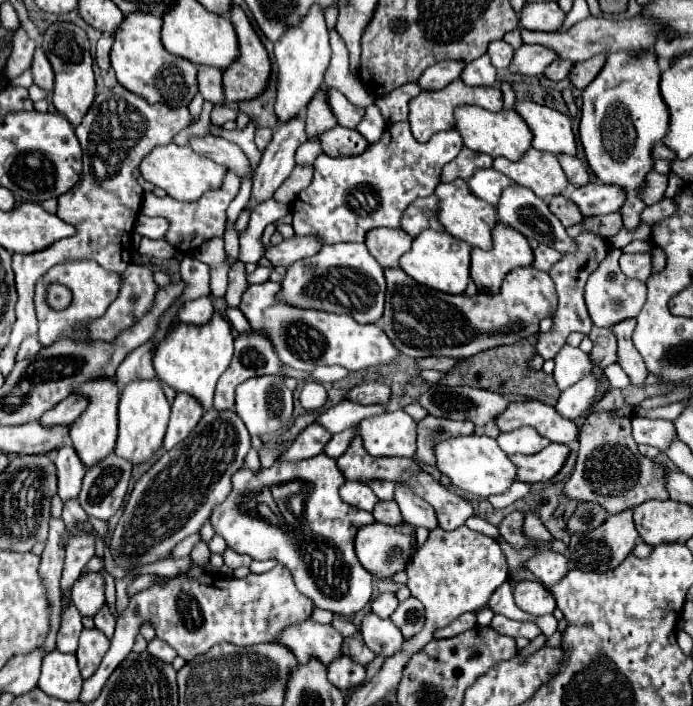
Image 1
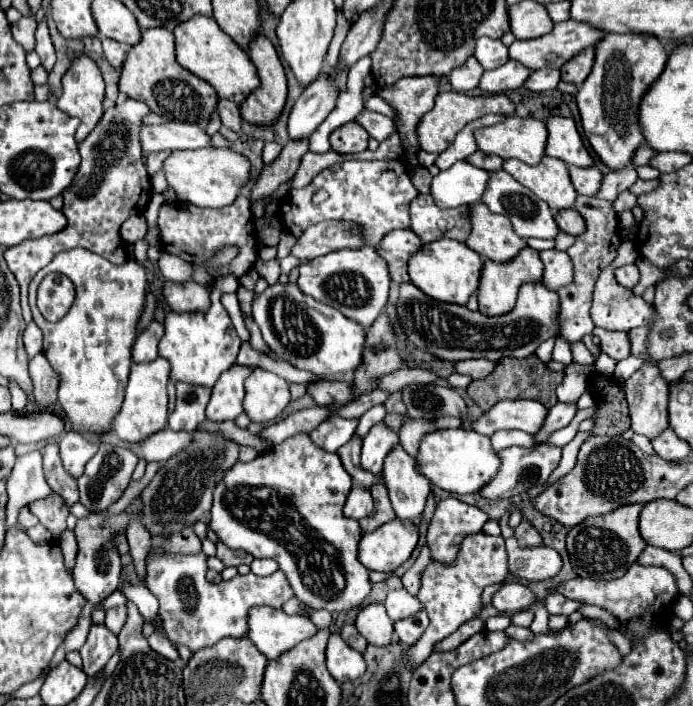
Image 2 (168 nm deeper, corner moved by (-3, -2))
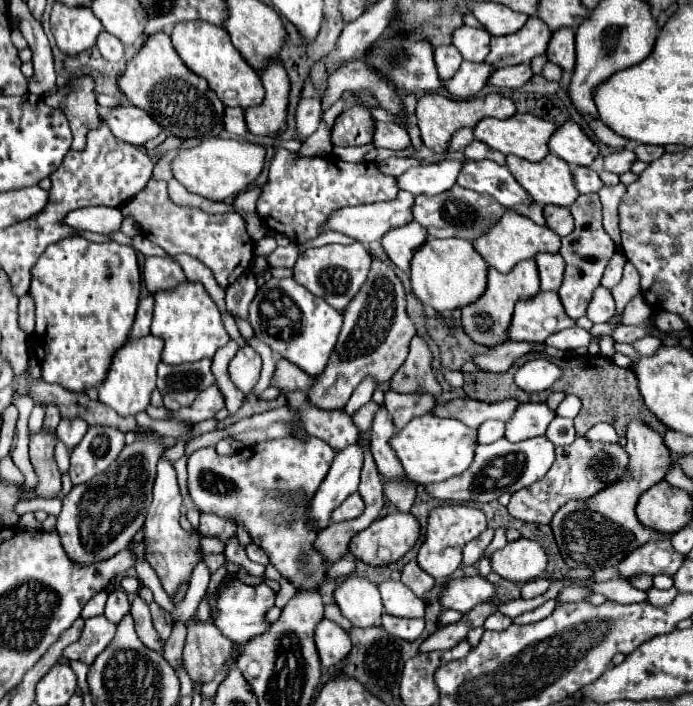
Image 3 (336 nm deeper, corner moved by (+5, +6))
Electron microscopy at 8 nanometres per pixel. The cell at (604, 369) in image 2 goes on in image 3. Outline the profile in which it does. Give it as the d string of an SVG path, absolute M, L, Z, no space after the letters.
M572 327L566 331L558 331L556 335L550 335L548 341L544 341L548 347L556 347L556 349L578 349L578 347L588 347L590 345L590 333L580 329L580 327Z

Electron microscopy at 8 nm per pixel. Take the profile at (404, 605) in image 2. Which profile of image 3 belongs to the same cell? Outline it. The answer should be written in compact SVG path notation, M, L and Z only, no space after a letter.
M382 581L378 583L378 591L382 595L384 611L394 617L424 617L426 603L418 599L402 581Z

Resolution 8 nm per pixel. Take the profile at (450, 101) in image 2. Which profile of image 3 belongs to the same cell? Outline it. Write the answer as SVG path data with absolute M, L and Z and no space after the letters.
M490 93L486 97L476 97L476 99L448 99L448 97L442 97L442 95L424 95L418 101L418 107L416 107L416 123L420 127L424 145L428 149L432 149L434 153L444 155L448 151L452 135L458 129L462 129L462 127L474 129L478 125L478 121L484 119L484 117L508 119L514 113L516 113L516 107L514 107L512 99L506 99L498 93Z

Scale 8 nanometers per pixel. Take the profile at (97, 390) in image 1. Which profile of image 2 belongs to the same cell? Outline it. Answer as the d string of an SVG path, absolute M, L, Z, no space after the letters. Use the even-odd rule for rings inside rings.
M70 249L56 255L56 259L52 259L52 263L40 269L30 283L30 309L34 315L34 323L44 333L44 355L48 357L48 361L52 361L52 367L56 367L56 371L60 371L62 375L60 389L58 389L58 409L70 421L70 429L80 435L102 437L112 431L112 421L118 415L120 405L124 401L124 389L126 389L126 381L128 381L128 373L132 365L130 347L136 337L136 323L144 309L146 287L148 287L146 271L136 261L130 259L124 267L120 267L120 265L108 263L104 257L88 249ZM50 271L68 275L76 287L76 299L74 299L74 305L70 307L70 313L66 313L56 323L48 323L36 307L36 289L40 281L46 277L46 273Z

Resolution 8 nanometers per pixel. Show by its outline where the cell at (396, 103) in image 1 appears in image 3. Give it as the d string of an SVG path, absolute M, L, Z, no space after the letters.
M340 99L340 101L336 101L328 111L324 111L324 121L328 123L328 125L326 125L326 129L328 129L328 131L332 131L332 125L334 125L336 117L340 115L340 111L342 111L344 107L346 107L346 105L344 105L344 103L342 103L342 99Z

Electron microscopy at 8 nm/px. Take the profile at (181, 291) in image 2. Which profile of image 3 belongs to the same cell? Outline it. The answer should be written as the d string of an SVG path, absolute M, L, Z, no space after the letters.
M146 257L142 277L150 293L172 289L186 279L182 267L172 257Z

